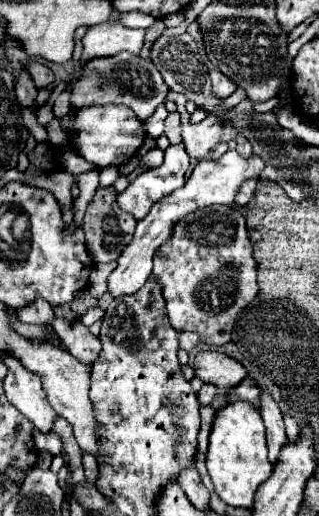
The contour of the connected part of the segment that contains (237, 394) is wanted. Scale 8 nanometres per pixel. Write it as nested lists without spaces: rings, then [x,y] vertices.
[[[247,375],[233,391],[227,393],[227,401],[229,403],[233,403],[233,401],[249,401],[253,407],[259,409],[259,405],[261,405],[261,389],[259,389],[257,381]]]

